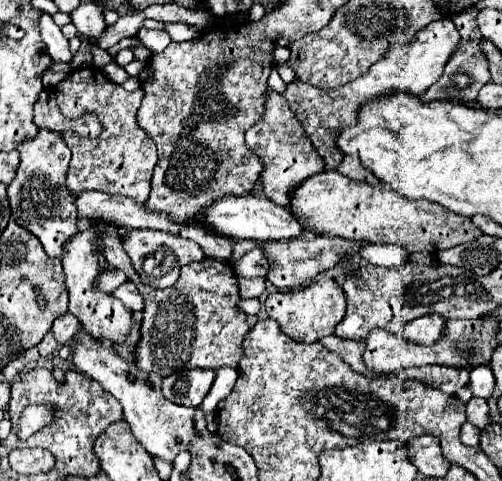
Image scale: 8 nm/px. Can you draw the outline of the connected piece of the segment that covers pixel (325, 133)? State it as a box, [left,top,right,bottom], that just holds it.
[284,19,460,169]

